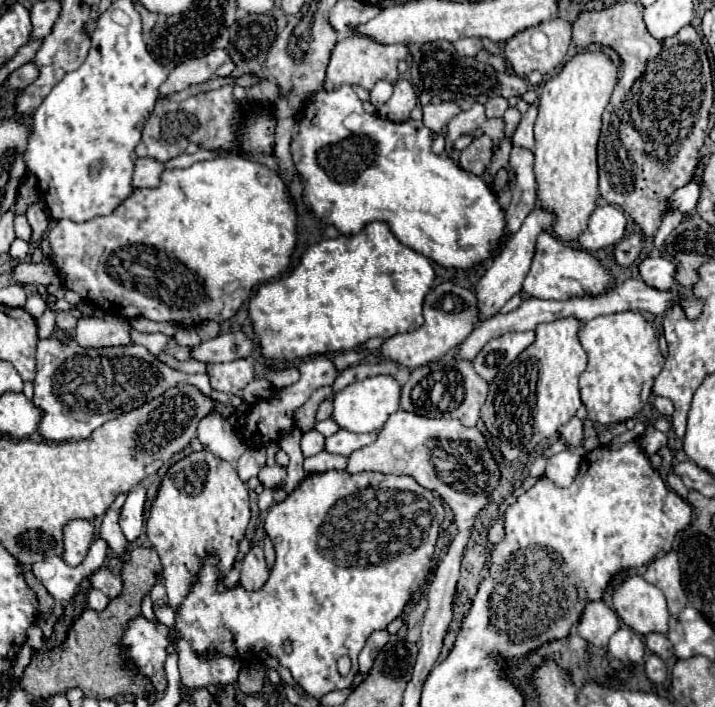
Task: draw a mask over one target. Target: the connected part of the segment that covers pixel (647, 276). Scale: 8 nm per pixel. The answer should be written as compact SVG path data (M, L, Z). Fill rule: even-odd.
M644 258L638 264L640 280L656 290L670 290L674 284L674 272L676 264L666 258Z

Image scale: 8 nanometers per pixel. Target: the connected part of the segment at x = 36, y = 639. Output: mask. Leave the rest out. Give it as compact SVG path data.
M34 623L26 633L26 644L38 651L44 647L44 636L38 623Z

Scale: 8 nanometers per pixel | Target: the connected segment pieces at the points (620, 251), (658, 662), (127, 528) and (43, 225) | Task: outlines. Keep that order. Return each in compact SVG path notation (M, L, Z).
M638 236L638 238L624 238L620 244L616 244L614 248L614 256L616 256L616 262L622 264L622 266L630 266L642 252L642 246L644 246L644 240Z
M652 654L648 660L646 660L646 676L648 680L652 682L664 682L666 680L666 666L662 662L662 658L658 658L656 654Z
M138 486L128 494L120 510L120 530L128 542L134 542L144 530L144 502L146 502L146 486Z
M36 202L36 204L28 206L26 218L28 218L30 226L32 226L30 242L38 242L44 236L48 224L50 224L50 210L48 210L48 206L44 202Z

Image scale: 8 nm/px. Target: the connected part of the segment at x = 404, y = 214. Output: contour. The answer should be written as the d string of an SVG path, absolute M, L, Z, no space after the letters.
M344 84L344 86L340 86L338 90L316 92L316 94L306 102L304 110L300 112L300 116L298 116L298 126L300 126L300 132L292 138L292 142L290 142L290 152L292 152L292 158L294 158L294 164L296 164L298 174L302 176L302 184L304 184L302 198L304 198L304 204L308 206L308 210L310 210L316 218L320 218L320 220L332 224L340 234L358 234L358 232L362 232L362 228L364 228L366 224L378 222L378 220L380 220L380 222L386 222L386 224L390 226L390 230L394 232L394 236L396 236L402 244L414 248L416 252L424 254L426 258L430 258L430 260L434 260L436 264L446 266L446 268L462 268L462 270L466 270L466 268L470 268L470 266L474 266L474 264L480 264L480 262L484 262L484 260L488 260L488 258L492 258L492 256L498 254L498 242L500 242L500 238L502 238L502 234L504 234L506 222L504 222L504 212L502 212L502 208L500 208L500 204L498 204L494 192L486 186L486 182L484 182L480 176L474 176L474 174L462 170L450 156L436 156L436 154L432 152L432 142L434 142L432 136L434 136L434 132L432 132L430 128L426 128L424 122L416 122L416 120L390 122L390 120L384 120L384 118L380 118L380 116L376 116L376 114L368 114L368 112L364 112L362 100L354 94L352 86Z

